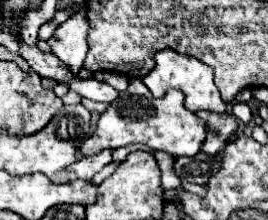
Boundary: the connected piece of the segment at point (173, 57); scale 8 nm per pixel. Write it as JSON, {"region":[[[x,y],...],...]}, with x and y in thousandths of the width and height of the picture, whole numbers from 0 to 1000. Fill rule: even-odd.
{"region":[[[597,227],[582,245],[582,300],[560,318],[560,336],[545,336],[530,355],[530,373],[545,382],[545,400],[582,436],[612,436],[627,400],[657,400],[657,409],[679,409],[694,427],[694,491],[716,500],[716,509],[739,509],[739,500],[784,500],[784,509],[843,509],[851,482],[836,473],[836,455],[821,445],[821,418],[799,382],[799,318],[769,291],[754,291],[746,273],[731,264],[709,264],[709,255],[679,255],[649,227]]]}

